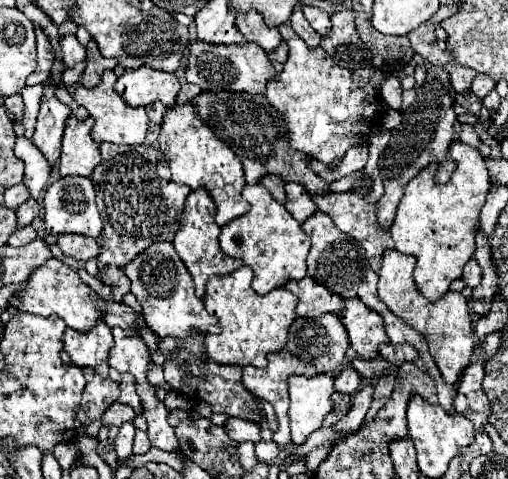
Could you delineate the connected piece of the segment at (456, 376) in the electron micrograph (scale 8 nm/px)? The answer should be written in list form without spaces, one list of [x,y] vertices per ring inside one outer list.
[[[390,249],[384,253],[382,269],[378,275],[380,277],[380,281],[378,281],[380,301],[398,319],[402,319],[410,327],[414,327],[426,339],[430,355],[434,357],[444,381],[450,385],[456,385],[460,381],[466,365],[470,363],[470,357],[476,347],[476,335],[472,329],[468,301],[466,301],[466,297],[462,297],[462,293],[454,293],[454,291],[448,291],[444,297],[440,297],[434,303],[426,301],[426,297],[422,297],[414,285],[414,279],[412,279],[414,265],[416,265],[414,257],[402,255],[396,249]]]

